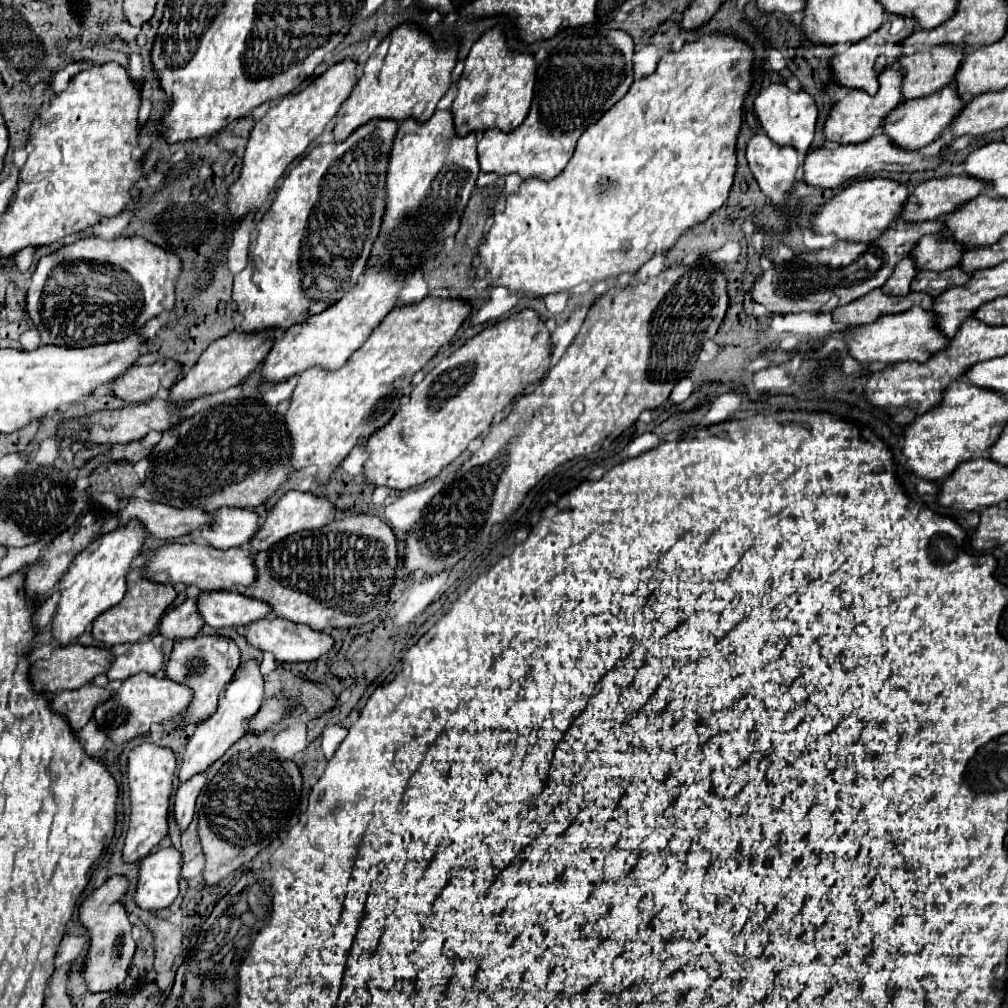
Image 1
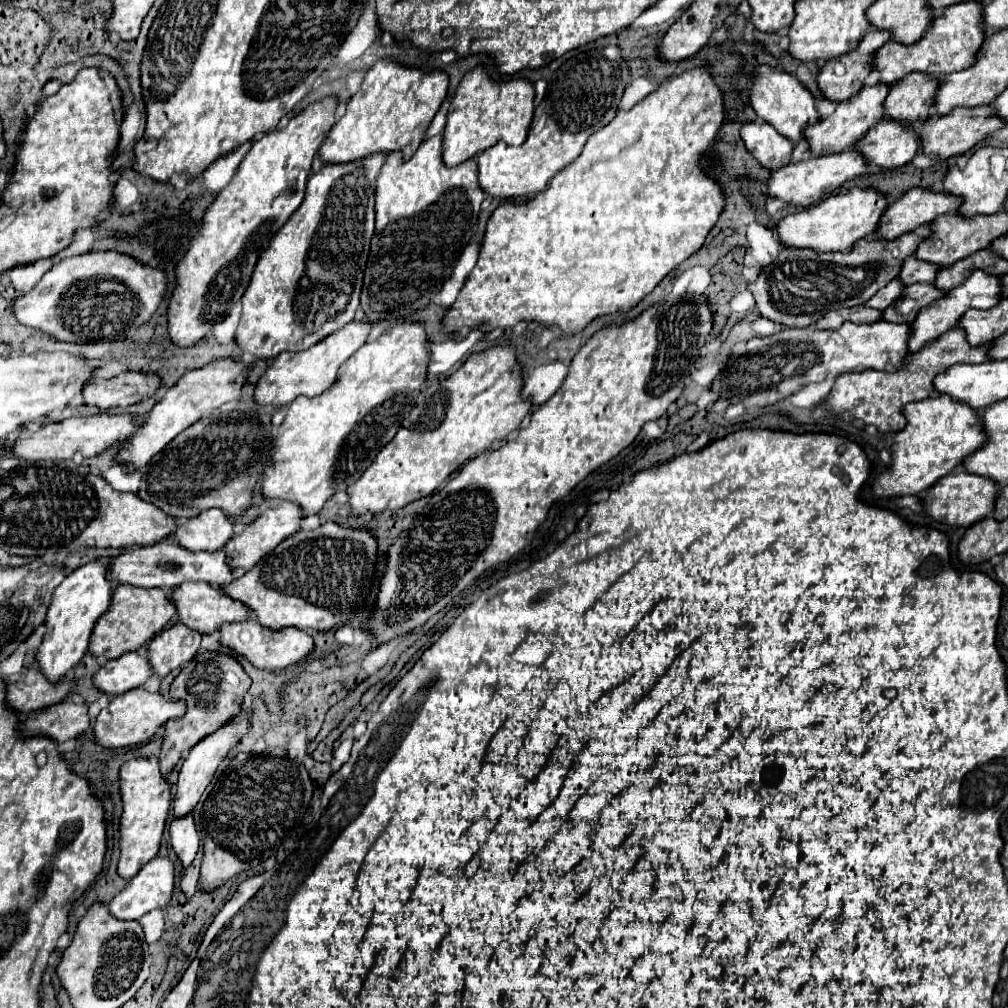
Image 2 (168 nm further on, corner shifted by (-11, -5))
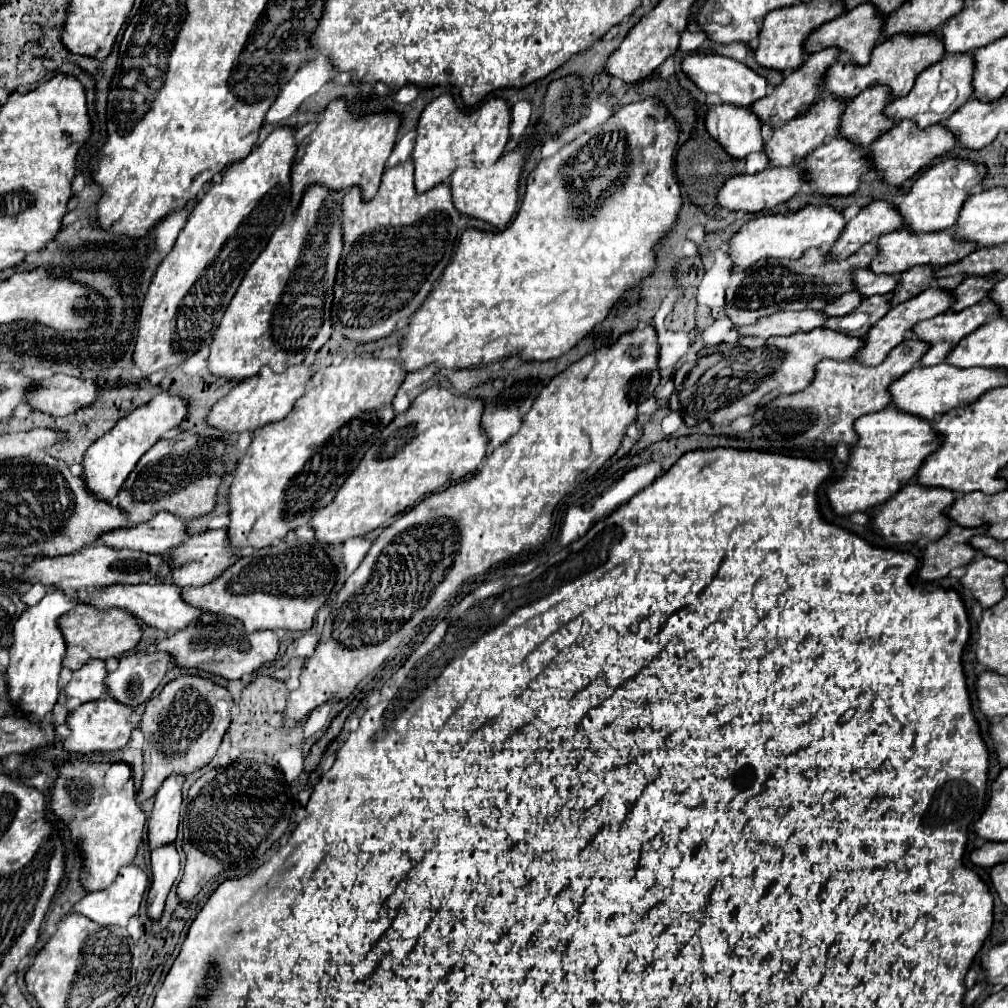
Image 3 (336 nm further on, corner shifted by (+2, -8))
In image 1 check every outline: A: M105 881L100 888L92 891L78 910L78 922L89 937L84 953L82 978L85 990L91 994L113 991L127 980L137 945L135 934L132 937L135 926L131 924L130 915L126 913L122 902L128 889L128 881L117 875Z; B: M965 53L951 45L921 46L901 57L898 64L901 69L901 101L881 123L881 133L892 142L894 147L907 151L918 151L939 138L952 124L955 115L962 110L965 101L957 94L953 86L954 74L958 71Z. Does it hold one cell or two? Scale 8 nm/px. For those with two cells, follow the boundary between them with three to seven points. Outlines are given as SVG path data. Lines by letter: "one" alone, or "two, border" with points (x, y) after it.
A: one
B: two, border (952, 83), (947, 83), (933, 93), (923, 97), (901, 101)

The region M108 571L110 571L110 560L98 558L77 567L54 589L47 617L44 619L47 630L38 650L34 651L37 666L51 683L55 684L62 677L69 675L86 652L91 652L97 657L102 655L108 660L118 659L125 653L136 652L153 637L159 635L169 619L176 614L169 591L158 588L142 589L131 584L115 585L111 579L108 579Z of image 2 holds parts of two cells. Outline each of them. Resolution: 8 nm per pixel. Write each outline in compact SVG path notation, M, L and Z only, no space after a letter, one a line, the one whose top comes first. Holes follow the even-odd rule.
M98 558L77 567L54 589L47 617L44 619L47 630L38 650L34 651L37 666L51 683L55 684L62 677L69 675L86 655L95 623L109 611L115 584L108 579L108 571L110 571L110 560Z
M116 584L109 611L99 617L99 622L95 623L88 652L97 657L102 655L108 660L118 659L125 653L136 652L153 637L159 635L175 614L176 608L169 597L169 591L158 588L142 589L131 584Z

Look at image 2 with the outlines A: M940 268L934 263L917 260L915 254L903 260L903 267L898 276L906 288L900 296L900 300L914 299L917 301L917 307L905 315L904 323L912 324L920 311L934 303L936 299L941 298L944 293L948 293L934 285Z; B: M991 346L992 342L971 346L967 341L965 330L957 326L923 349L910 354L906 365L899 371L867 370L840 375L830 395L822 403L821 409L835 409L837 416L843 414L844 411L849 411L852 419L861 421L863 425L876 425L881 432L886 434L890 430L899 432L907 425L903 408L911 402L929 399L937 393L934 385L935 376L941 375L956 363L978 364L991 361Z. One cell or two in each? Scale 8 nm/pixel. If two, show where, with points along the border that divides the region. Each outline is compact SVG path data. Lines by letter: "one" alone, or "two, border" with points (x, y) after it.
A: two, border (933, 283), (915, 282), (906, 286)
B: one

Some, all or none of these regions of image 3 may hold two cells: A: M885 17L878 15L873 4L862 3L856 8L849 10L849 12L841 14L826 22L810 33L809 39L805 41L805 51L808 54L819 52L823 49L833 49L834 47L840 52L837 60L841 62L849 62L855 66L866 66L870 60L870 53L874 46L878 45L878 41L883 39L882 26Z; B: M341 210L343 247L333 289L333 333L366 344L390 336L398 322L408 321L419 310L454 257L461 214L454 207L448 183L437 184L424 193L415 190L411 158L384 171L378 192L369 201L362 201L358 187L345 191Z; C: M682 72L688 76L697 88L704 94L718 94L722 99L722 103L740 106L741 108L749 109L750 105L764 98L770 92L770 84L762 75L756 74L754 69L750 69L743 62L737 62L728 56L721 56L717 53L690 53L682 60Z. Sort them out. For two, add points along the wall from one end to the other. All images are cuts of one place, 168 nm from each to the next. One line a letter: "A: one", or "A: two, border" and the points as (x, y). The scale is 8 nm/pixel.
A: one
B: one
C: one

